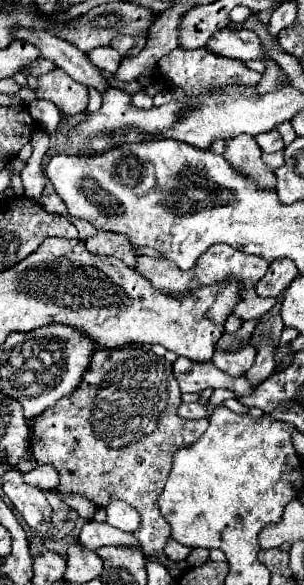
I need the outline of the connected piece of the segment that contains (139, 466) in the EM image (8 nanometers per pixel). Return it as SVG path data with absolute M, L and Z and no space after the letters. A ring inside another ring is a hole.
M118 347L118 349L94 349L88 371L82 375L74 393L64 395L54 407L48 407L34 419L30 435L30 453L38 465L54 465L60 473L60 493L80 493L98 507L106 507L112 497L118 497L132 505L140 517L142 527L134 535L140 539L144 551L164 551L170 539L168 521L160 515L158 495L170 473L172 455L196 441L208 427L208 419L188 421L178 417L182 403L180 387L172 375L172 363L154 355L144 347Z

